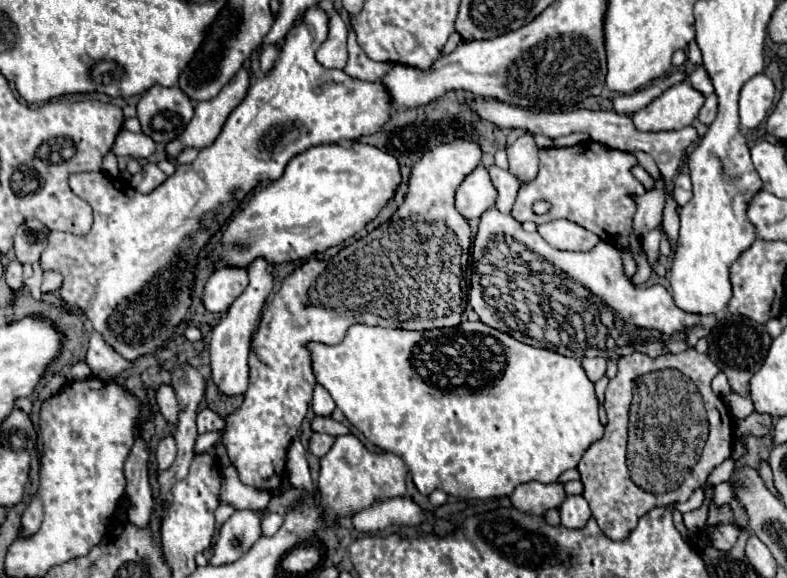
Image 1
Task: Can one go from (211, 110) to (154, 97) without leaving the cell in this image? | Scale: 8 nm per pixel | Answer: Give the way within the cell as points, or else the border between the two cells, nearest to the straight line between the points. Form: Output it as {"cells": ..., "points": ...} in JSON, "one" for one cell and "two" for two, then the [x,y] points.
{"cells":"two","points":[[166,144],[176,139],[177,136],[181,135],[181,132],[185,131],[185,126],[193,119],[195,104]]}

